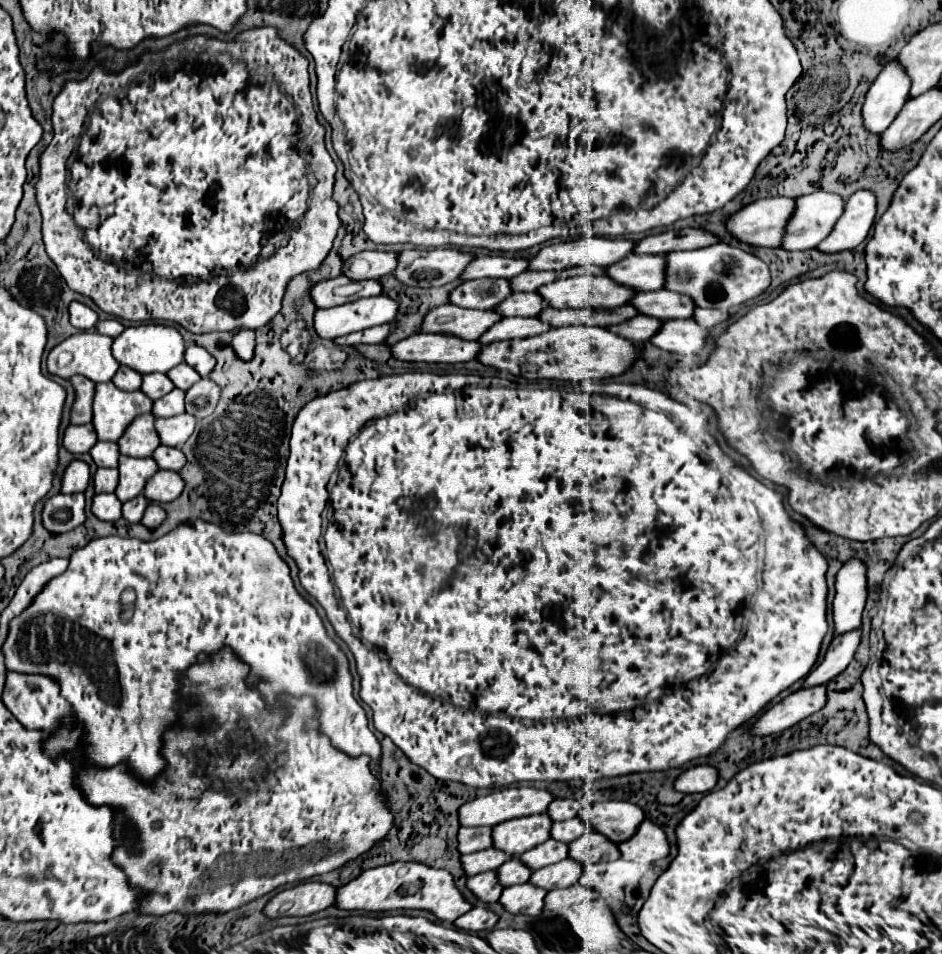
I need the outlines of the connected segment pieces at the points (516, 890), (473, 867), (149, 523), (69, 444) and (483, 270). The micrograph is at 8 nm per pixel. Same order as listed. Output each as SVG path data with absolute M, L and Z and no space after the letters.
M521 883L521 885L505 887L499 903L509 913L523 913L523 915L537 917L543 911L545 895L547 891L543 891L541 887L535 887L531 883Z
M491 847L487 851L461 855L461 865L463 865L465 875L477 875L477 873L483 873L483 871L495 871L501 863L505 863L509 859L511 857L507 857L507 853L499 853Z
M151 503L151 505L147 505L147 509L145 509L145 515L143 515L143 519L141 519L141 523L147 527L147 529L155 529L163 519L167 517L167 513L163 513L163 509L161 509L161 505L157 505L157 503Z
M91 423L87 425L69 425L63 433L63 447L69 453L87 453L97 443L95 429Z
M481 255L475 257L465 271L459 275L461 281L473 281L473 279L485 279L485 277L495 277L495 279L511 279L527 269L525 259L513 259L513 257L501 257L501 255Z

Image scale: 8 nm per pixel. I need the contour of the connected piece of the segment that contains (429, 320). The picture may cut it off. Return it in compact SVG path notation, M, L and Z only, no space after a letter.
M445 303L431 309L423 317L417 333L443 333L465 341L477 341L481 333L499 319L501 317L495 311L479 313L479 309L455 309L453 305Z

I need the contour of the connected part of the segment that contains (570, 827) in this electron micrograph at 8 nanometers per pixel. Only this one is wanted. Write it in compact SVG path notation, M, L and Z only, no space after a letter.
M579 817L571 819L571 821L561 821L561 823L553 823L551 827L551 837L555 841L563 841L563 843L571 843L577 837L581 837L585 831L589 829L587 823L583 823Z

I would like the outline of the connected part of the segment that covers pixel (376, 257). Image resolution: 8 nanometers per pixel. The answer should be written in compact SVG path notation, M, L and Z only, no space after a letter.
M361 251L353 257L349 257L341 273L349 277L351 281L363 281L363 279L379 279L383 275L389 275L391 269L395 269L395 257L397 253L381 253L381 251Z

